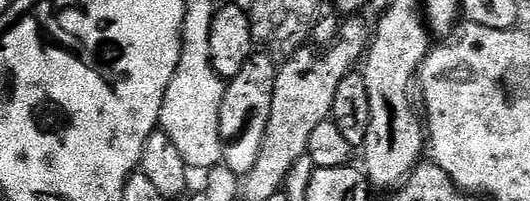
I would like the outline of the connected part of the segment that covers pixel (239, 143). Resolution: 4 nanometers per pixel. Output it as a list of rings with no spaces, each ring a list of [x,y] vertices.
[[[263,51],[254,52],[241,71],[228,80],[218,115],[220,160],[240,177],[253,169],[272,110],[272,93],[278,73],[276,60]]]

